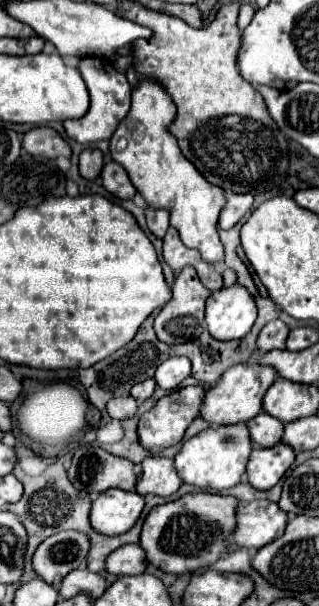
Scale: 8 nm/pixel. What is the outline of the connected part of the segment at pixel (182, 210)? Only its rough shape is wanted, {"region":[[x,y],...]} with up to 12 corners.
{"region":[[151,77],[111,137],[111,157],[187,247],[223,261],[223,189],[169,131],[177,105]]}

